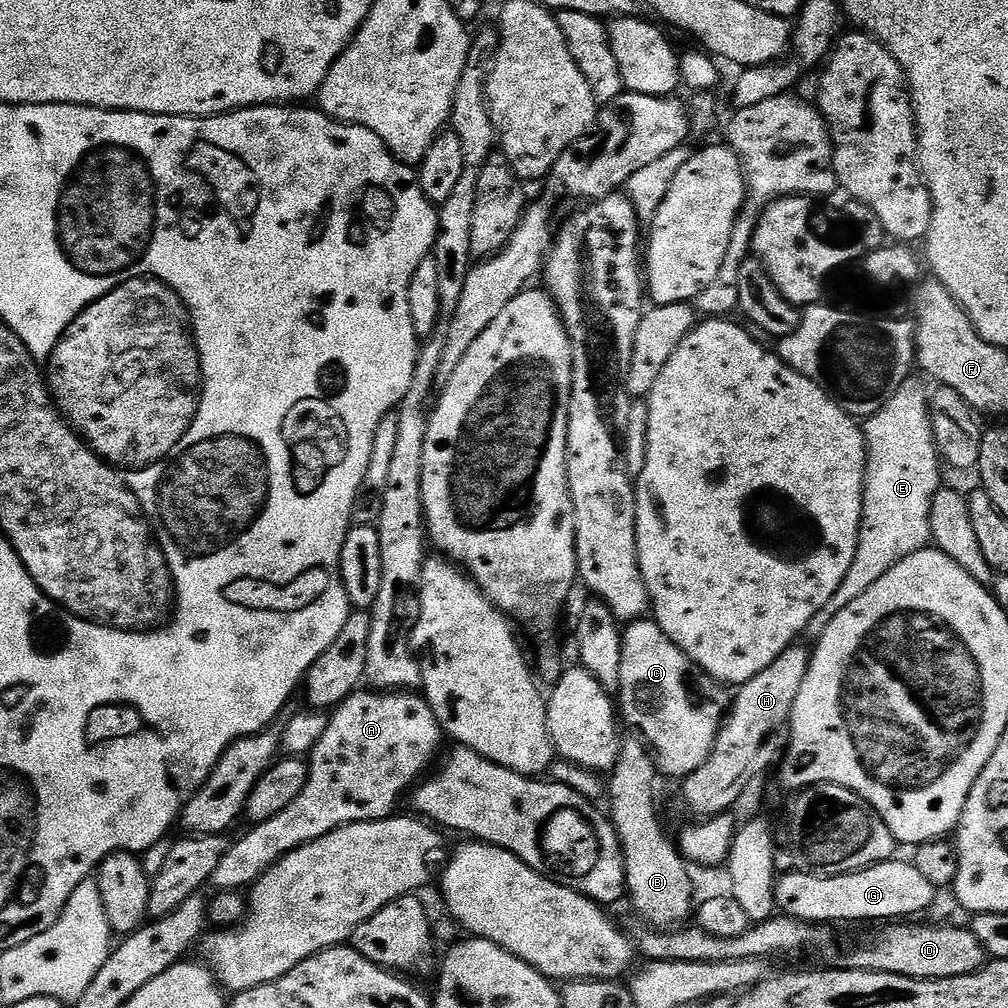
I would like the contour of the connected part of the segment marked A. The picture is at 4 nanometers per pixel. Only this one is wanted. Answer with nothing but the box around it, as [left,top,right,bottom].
[211,690,442,889]

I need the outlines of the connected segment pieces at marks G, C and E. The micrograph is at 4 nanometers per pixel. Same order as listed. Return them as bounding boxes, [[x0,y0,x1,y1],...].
[[776,858,938,926],[618,619,730,778],[810,378,942,633]]

